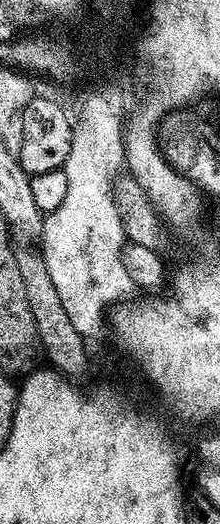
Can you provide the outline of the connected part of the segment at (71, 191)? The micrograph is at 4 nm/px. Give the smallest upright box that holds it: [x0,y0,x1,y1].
[42,82,134,338]

